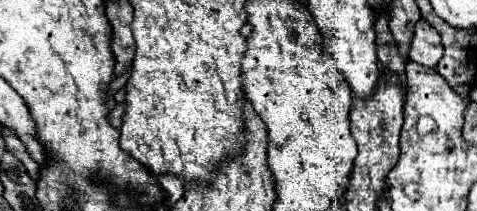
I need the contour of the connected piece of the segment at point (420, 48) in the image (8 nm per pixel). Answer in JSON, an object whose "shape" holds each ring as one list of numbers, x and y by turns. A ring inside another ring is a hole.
{"shape":[[420,20,414,28,414,38,410,44,410,60,428,68,436,68,436,62,444,56,444,48,440,44,440,34,426,22]]}

